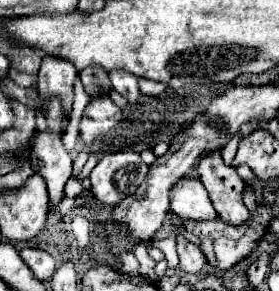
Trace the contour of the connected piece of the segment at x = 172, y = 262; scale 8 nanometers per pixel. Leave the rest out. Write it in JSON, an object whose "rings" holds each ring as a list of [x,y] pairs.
{"rings":[[[176,233],[171,234],[169,237],[154,241],[154,246],[160,249],[167,261],[168,268],[177,268],[179,265],[179,257],[176,250]]]}

